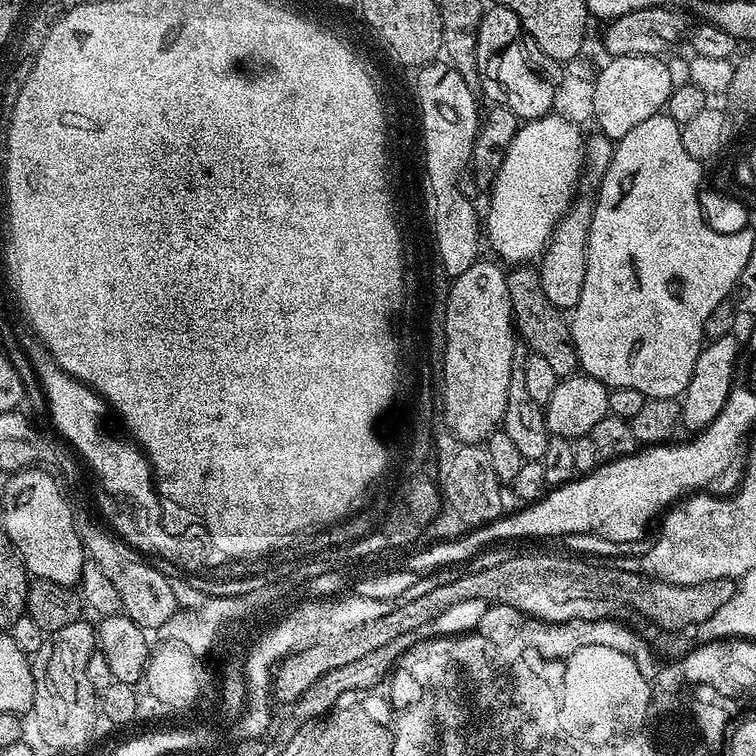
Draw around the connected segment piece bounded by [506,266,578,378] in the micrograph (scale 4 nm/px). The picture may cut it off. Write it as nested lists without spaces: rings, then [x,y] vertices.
[[[516,266],[507,273],[507,277],[506,290],[510,294],[514,328],[519,339],[523,341],[531,355],[546,358],[556,376],[563,378],[573,375],[578,365],[572,326],[569,317],[561,309],[556,308],[554,302],[550,302],[550,298],[546,298],[546,290],[542,290],[539,271],[532,266]]]

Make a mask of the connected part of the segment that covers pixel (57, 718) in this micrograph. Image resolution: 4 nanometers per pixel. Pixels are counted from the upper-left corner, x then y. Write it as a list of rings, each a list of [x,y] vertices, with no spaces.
[[[79,618],[62,630],[47,633],[36,654],[31,657],[34,674],[31,715],[36,716],[36,732],[41,742],[54,750],[92,740],[96,718],[98,720],[98,693],[88,673],[90,654],[98,648],[96,628],[85,620]]]

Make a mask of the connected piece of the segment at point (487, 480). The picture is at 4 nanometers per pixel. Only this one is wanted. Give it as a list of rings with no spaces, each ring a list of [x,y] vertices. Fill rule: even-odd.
[[[483,445],[459,446],[450,455],[450,460],[445,461],[440,476],[441,505],[438,515],[432,521],[435,525],[434,536],[437,540],[459,539],[475,529],[492,523],[503,515],[502,486],[490,466],[487,449]]]

